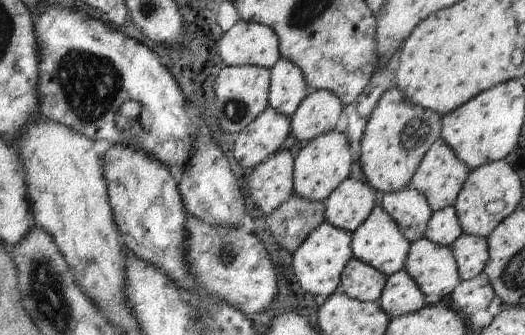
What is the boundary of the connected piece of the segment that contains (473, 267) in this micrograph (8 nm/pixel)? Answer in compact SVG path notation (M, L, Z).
M463 234L451 246L460 280L470 280L483 274L489 259L487 239Z

